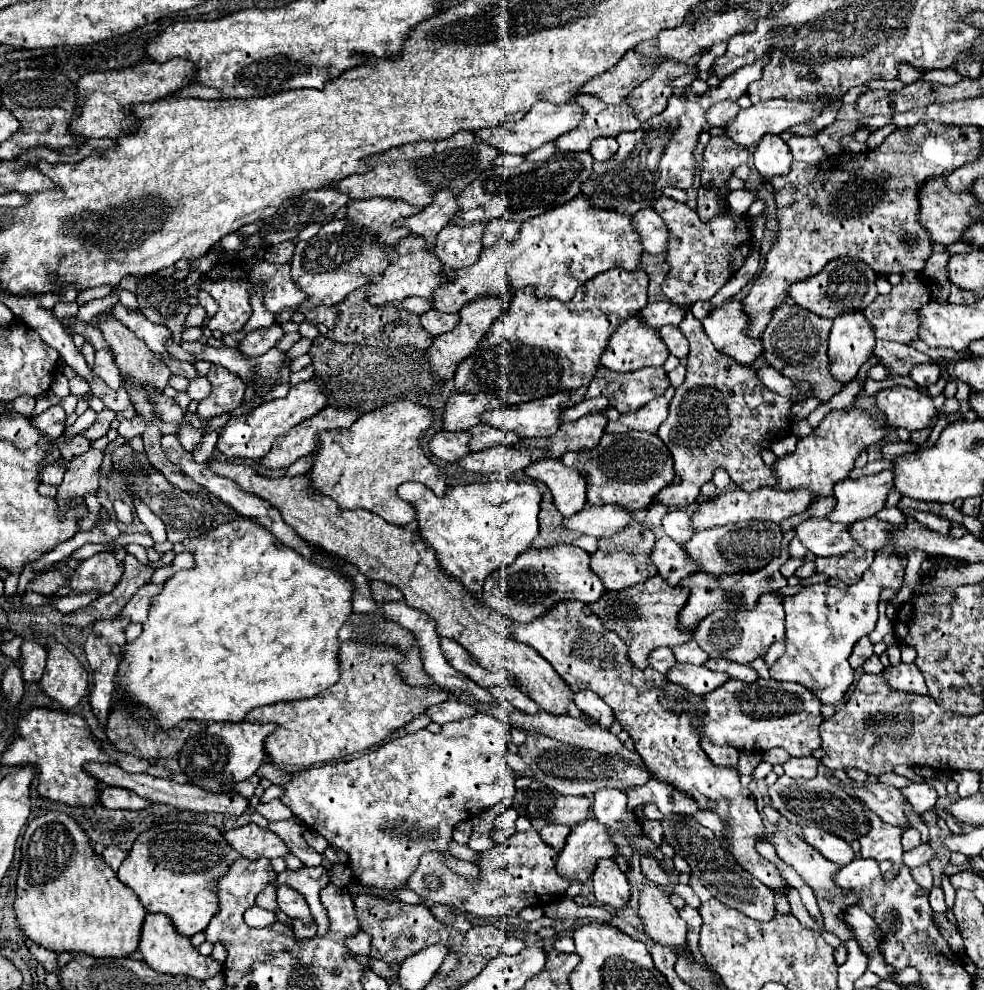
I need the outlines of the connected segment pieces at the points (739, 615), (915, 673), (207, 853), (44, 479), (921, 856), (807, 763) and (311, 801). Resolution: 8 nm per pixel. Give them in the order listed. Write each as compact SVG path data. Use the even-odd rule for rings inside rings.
M763 593L753 609L747 611L713 611L707 619L695 629L695 641L711 657L723 657L737 663L751 663L757 657L763 657L771 643L785 637L785 615L783 615L783 595L781 593Z
M899 663L897 667L887 667L885 671L887 683L893 689L907 691L907 693L917 693L917 695L927 695L927 685L923 683L921 671L915 667L915 663Z
M169 823L169 825L153 827L135 839L129 851L129 857L123 861L123 867L119 867L117 871L117 877L121 879L121 883L125 883L137 893L139 901L145 905L147 911L165 913L167 917L171 917L171 921L175 923L181 935L193 937L195 933L203 931L209 925L209 921L219 913L217 885L219 885L219 879L229 871L229 867L237 859L241 857L223 839L223 833L219 829L211 825L203 825L203 823Z
M54 463L45 467L41 473L41 482L43 484L59 486L63 480L65 469L59 464Z
M919 845L919 847L904 853L903 863L907 867L919 867L923 863L929 863L933 857L935 857L935 853L933 853L933 849L929 845Z
M791 757L783 769L785 769L785 775L789 777L803 777L803 779L811 779L817 775L817 765L819 761L815 757Z
M477 713L469 719L443 725L439 733L419 729L417 733L393 739L377 751L371 751L359 759L313 765L309 769L297 771L291 775L291 781L281 785L285 791L281 801L293 811L295 817L321 833L329 845L339 847L349 855L353 875L363 885L387 889L405 887L407 879L419 863L419 857L429 849L441 849L441 853L445 853L447 865L455 873L475 879L477 867L455 859L447 851L447 845L453 837L453 827L459 821L471 819L473 815L491 809L499 801L515 795L515 782L519 776L511 771L509 765L505 765L503 759L509 743L509 725L501 723L495 717Z

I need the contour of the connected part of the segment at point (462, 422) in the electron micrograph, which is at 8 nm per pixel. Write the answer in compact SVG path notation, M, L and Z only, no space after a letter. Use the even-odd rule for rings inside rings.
M487 393L451 395L445 405L445 413L443 413L445 429L447 431L469 431L471 427L479 425L481 415L485 411L491 411L499 405L503 405L503 399L499 399L497 395L487 395Z

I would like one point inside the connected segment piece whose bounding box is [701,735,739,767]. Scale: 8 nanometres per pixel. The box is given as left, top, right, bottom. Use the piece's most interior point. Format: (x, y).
(721, 754)

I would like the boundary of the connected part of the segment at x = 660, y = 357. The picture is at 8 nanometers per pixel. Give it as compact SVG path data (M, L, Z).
M641 317L627 319L611 335L601 357L601 365L611 371L637 371L643 367L659 367L667 361L669 351L659 339L659 331L647 327Z

